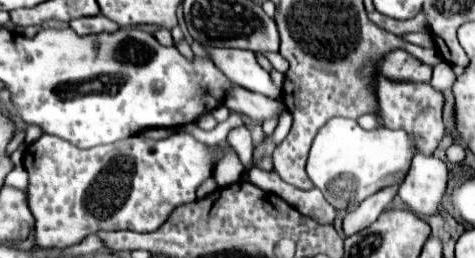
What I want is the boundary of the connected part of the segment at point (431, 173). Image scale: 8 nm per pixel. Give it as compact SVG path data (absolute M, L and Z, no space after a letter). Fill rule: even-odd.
M417 154L397 196L417 216L435 216L443 210L447 174L447 166L439 158Z

